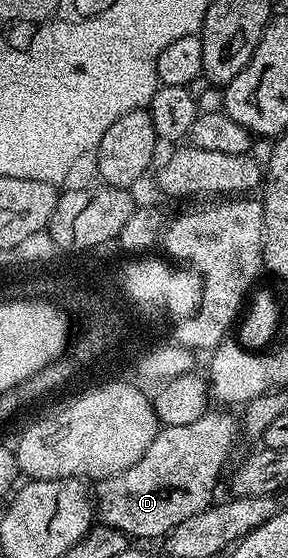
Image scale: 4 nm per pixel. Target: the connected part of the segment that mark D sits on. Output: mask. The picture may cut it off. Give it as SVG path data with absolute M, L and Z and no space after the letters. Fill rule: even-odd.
M207 411L201 415L200 419L195 419L194 423L183 424L181 426L165 425L157 432L156 437L150 443L150 447L146 451L146 455L142 455L142 459L138 459L138 463L134 463L134 467L126 467L126 471L122 471L118 475L110 475L109 477L101 477L94 485L94 509L98 514L99 520L105 525L114 527L118 531L122 531L130 539L136 537L157 537L163 539L167 537L168 532L174 527L178 527L178 523L186 523L186 519L190 519L190 515L198 515L201 511L213 504L216 488L220 485L220 472L224 469L224 464L228 461L228 456L232 453L232 448L236 445L236 429L238 433L238 421L231 417L231 412L220 411L224 413L214 413Z

